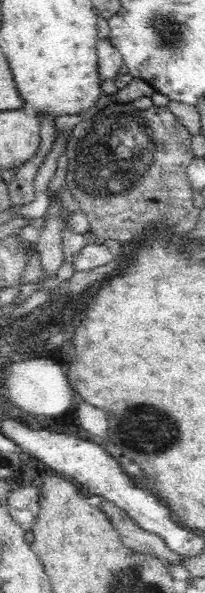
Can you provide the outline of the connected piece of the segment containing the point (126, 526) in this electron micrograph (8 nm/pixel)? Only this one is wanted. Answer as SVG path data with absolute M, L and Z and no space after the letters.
M101 502L99 509L113 524L124 546L136 553L157 557L164 564L181 565L184 557L171 551L161 536L142 530L120 507L113 502Z

